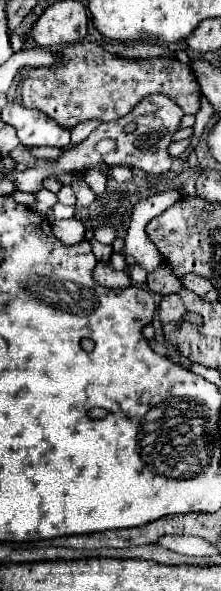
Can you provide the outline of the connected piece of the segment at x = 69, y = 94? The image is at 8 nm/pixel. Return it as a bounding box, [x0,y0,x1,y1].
[21,42,201,130]

